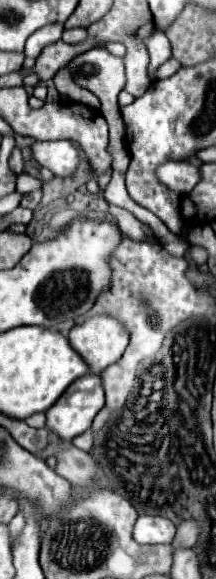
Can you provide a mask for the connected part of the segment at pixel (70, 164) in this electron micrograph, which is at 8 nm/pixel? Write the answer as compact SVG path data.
M69 140L33 142L29 152L39 166L49 168L55 176L69 176L79 164L79 150Z

